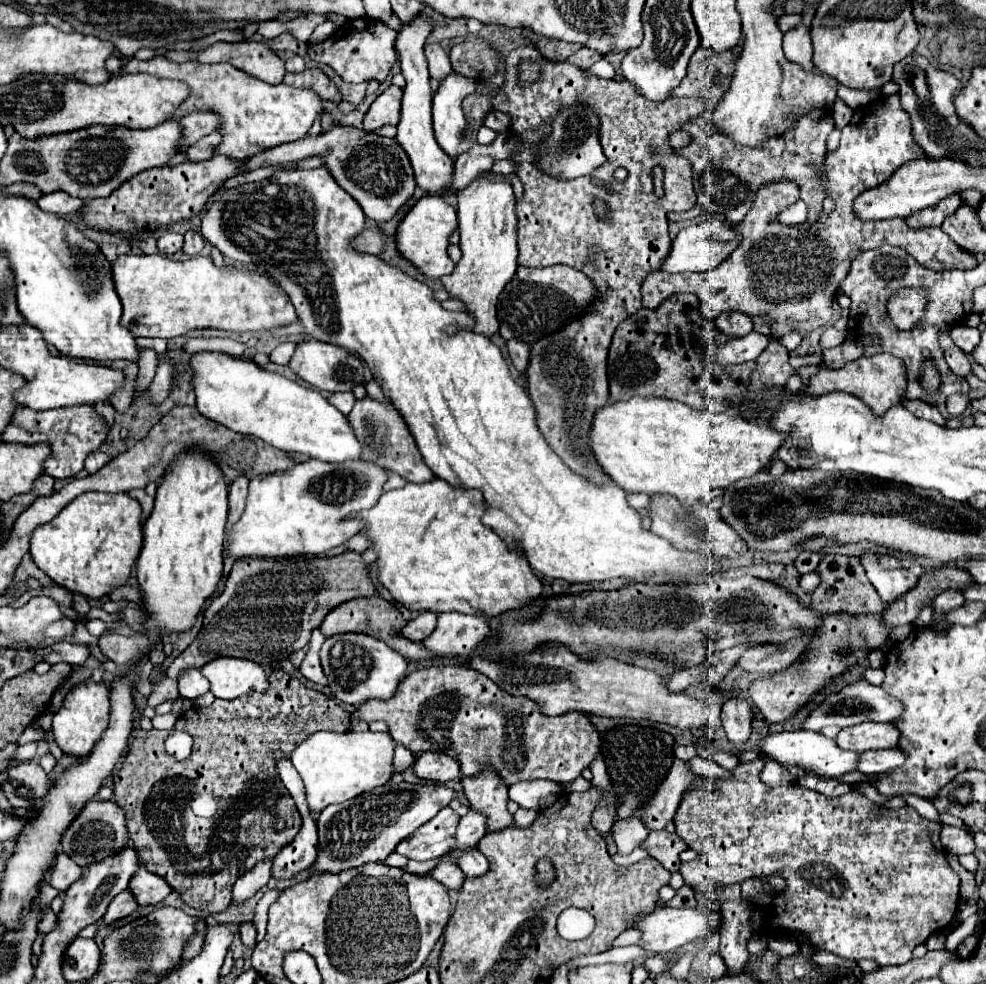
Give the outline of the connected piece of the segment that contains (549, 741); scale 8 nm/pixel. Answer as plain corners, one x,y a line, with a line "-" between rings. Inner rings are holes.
434,664
410,672
400,682
394,698
386,702
378,702
376,698
364,702
356,710
356,718
364,722
384,720
390,726
390,736
398,744
406,746
414,754
434,750
452,756
454,760
458,760
462,774
478,774
478,770
482,770
482,762
490,762
494,766
494,772
506,782
506,786
534,778
544,778
558,784
572,782
600,754
600,736
586,714
566,712
556,718
544,716
532,700
510,696
508,692
500,690
490,678
462,664

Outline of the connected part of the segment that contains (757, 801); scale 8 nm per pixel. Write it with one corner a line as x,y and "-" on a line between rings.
754,760
754,762
748,762
748,764
736,766
732,770
730,778
710,780
710,778
698,776
698,780
694,780
694,786
690,786
690,790
686,790
686,794
682,796
682,802
680,802
676,818
674,818
676,834
688,844
688,848
698,852
696,860
680,866
680,874
684,876
686,886
690,886
692,890
700,890
708,900
716,900
718,888
726,888
730,884
744,882
748,878
780,876
780,878
786,880
786,888
784,888
784,892
776,894
772,904
770,904
770,914
768,914
770,930
782,928
784,932
804,932
808,936
810,944
814,944
820,950
828,950
828,952
832,952
840,958
854,960
854,962
870,958
880,966
906,964
908,960
912,960
912,950
916,946
924,944
930,934
944,930
954,922
956,910
958,910
958,900
960,900
960,878
950,868
942,844
936,844
936,840
932,836
932,834
938,834
938,840
940,840
940,830
942,830
940,822
932,822
932,820
922,818
912,806
904,806
904,808
898,808
898,810
882,808
882,806
870,802
868,798
864,798
858,792
848,792
848,794
838,796
838,798
826,798
824,794
814,792
810,788
804,788
800,784
792,784
792,786
786,786
786,788
784,786
782,788
770,788
760,780
762,768
764,768
762,760

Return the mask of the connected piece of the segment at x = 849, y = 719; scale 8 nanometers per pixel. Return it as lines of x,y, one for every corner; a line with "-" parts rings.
860,678
860,680
844,684
844,688
840,692
828,694
820,702
820,706
808,714
808,718
802,724
802,728
818,732
824,726
846,728
846,726
854,726
854,724
862,724
862,722
892,722
900,714
902,714
902,704
898,700
888,696
880,686
872,686
870,682

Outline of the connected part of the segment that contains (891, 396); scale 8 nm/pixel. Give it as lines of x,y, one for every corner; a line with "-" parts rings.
876,354
876,356
862,356
838,370
822,368
816,376
810,378
810,386
806,394
818,396
826,392
850,392
860,400
864,400
874,414
884,414
888,408
892,408
902,400
906,386
908,386
908,376
906,376
904,362
892,354

